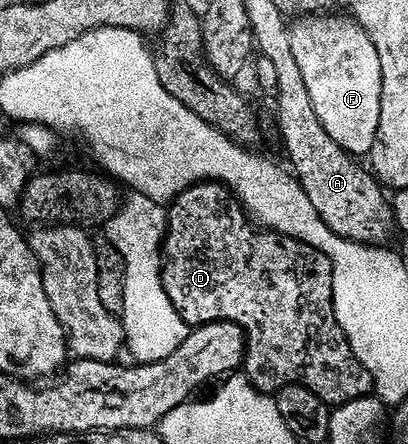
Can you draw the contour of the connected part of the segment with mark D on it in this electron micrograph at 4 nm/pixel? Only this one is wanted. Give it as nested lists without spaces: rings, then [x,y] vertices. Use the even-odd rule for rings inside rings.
[[[197,182],[190,185],[180,197],[172,201],[168,208],[168,232],[164,237],[162,249],[162,275],[164,277],[164,289],[170,298],[170,302],[174,302],[174,310],[178,310],[180,317],[189,326],[199,326],[219,320],[234,322],[238,326],[242,326],[242,330],[248,339],[248,349],[244,355],[242,372],[243,375],[247,376],[248,383],[253,384],[259,392],[275,394],[282,391],[287,384],[301,384],[314,394],[318,394],[318,398],[322,398],[322,402],[329,406],[339,406],[346,402],[354,402],[363,396],[373,395],[374,389],[370,374],[366,370],[366,366],[362,366],[362,362],[358,362],[358,358],[336,317],[332,264],[326,258],[326,254],[314,250],[314,246],[310,246],[306,242],[284,236],[281,232],[261,230],[255,223],[250,222],[248,213],[244,211],[244,207],[236,199],[236,195],[224,185],[215,182]]]

